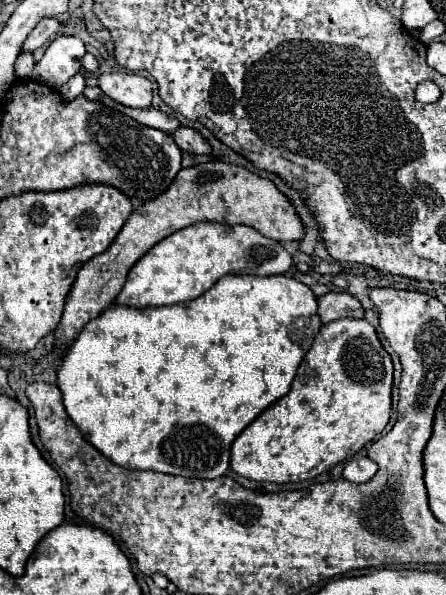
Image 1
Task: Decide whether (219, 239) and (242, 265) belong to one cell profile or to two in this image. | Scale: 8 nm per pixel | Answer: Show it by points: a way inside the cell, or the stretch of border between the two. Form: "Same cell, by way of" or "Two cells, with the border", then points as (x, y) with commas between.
Same cell, by way of (236, 249)

